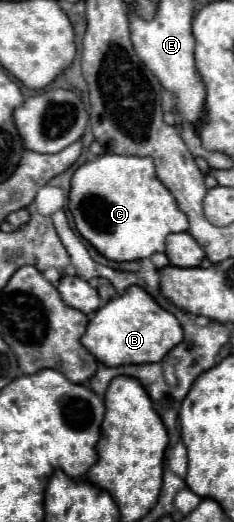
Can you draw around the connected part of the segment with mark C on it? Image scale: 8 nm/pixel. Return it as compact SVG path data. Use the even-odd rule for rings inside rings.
M102 154L82 164L72 176L68 208L74 216L74 224L78 232L82 234L82 238L86 238L102 256L114 262L140 260L140 258L150 258L156 252L164 252L168 234L188 230L188 218L178 208L170 190L156 178L154 162L150 158L140 158L140 156Z

